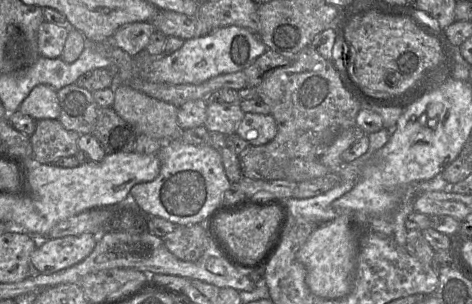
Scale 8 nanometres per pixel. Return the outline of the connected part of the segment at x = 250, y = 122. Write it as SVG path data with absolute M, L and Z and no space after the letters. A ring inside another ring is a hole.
M245 113L236 129L236 134L251 146L261 146L274 139L276 122L271 114Z

